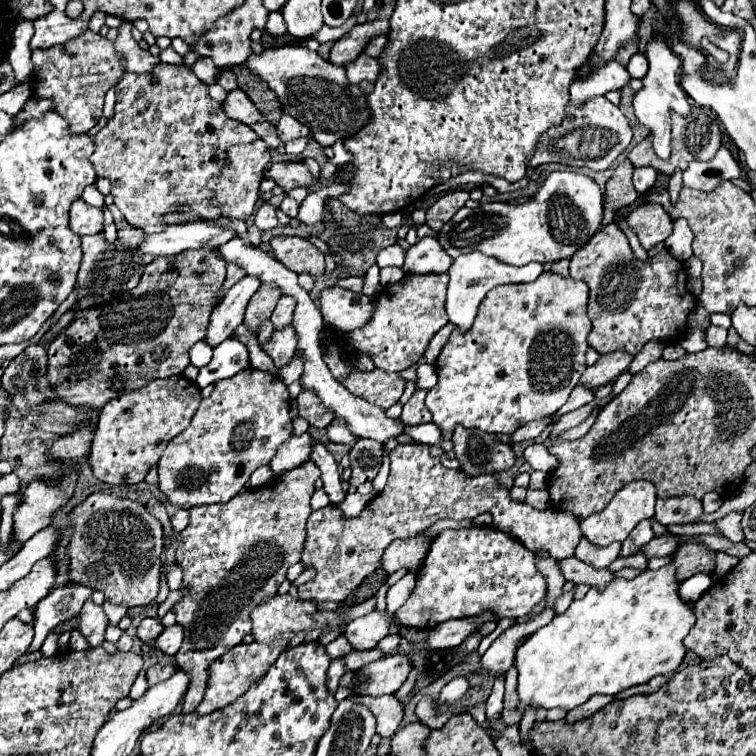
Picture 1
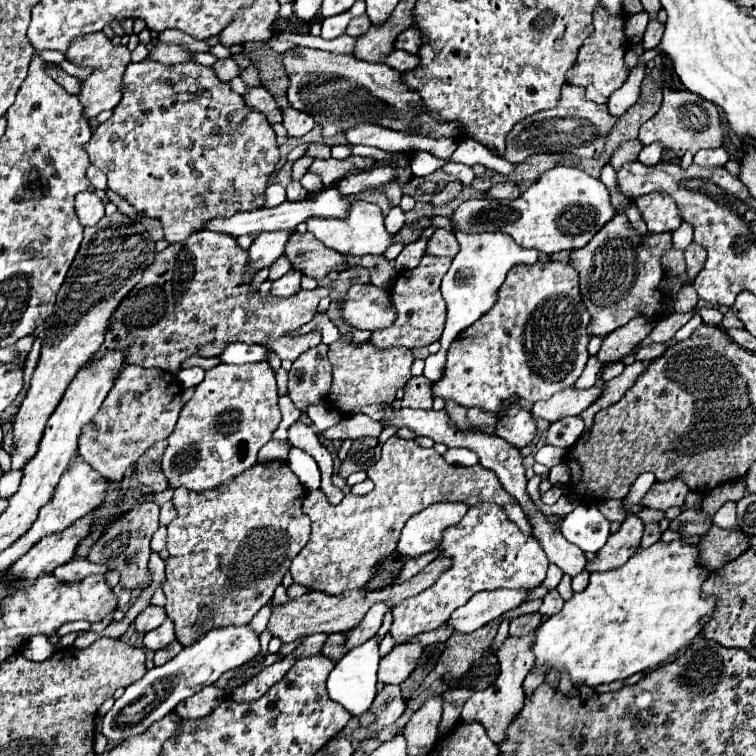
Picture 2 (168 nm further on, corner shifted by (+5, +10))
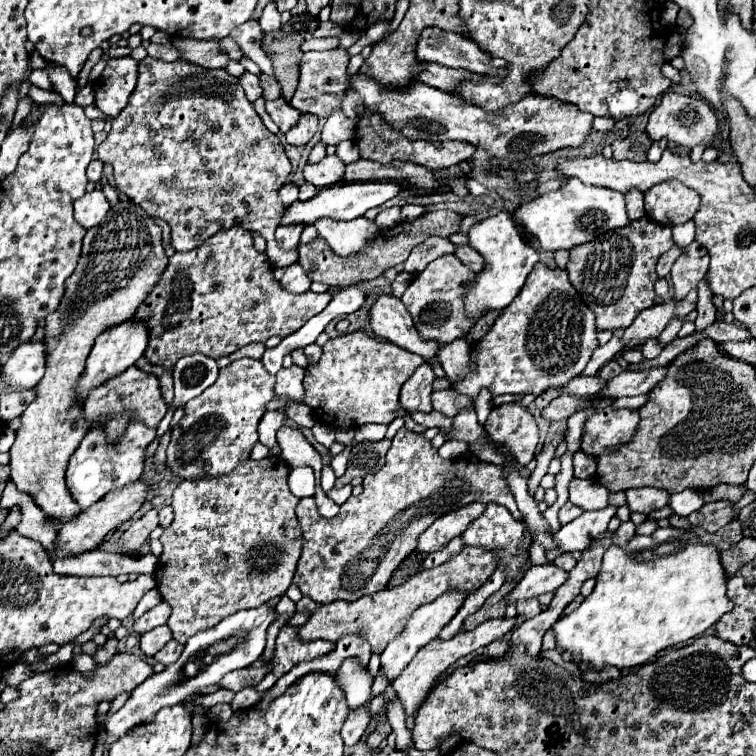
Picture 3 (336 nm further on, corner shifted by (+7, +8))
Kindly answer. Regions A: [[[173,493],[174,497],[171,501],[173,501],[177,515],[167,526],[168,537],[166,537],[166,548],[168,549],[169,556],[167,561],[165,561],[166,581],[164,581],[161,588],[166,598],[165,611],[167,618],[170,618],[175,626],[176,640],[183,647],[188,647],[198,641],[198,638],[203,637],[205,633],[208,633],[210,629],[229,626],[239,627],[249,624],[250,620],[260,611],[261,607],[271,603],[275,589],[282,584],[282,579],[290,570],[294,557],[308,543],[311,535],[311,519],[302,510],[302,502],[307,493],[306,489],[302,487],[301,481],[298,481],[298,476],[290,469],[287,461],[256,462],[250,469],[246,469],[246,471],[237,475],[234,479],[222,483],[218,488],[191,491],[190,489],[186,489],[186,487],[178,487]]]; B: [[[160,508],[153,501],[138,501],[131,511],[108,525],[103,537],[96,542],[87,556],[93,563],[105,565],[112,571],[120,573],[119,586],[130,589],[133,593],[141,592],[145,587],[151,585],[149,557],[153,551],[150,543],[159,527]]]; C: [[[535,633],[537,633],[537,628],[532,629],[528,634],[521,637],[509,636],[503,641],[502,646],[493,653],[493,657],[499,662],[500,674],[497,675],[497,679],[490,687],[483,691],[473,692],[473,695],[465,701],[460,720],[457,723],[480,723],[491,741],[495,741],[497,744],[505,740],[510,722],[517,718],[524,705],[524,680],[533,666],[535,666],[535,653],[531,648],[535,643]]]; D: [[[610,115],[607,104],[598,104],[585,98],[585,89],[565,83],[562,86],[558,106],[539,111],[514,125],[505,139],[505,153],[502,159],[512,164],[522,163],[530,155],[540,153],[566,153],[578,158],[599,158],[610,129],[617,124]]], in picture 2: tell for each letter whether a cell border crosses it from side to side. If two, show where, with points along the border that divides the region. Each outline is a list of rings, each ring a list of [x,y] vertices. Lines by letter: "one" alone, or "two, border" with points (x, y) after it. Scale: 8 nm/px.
A: one
B: one
C: one
D: one

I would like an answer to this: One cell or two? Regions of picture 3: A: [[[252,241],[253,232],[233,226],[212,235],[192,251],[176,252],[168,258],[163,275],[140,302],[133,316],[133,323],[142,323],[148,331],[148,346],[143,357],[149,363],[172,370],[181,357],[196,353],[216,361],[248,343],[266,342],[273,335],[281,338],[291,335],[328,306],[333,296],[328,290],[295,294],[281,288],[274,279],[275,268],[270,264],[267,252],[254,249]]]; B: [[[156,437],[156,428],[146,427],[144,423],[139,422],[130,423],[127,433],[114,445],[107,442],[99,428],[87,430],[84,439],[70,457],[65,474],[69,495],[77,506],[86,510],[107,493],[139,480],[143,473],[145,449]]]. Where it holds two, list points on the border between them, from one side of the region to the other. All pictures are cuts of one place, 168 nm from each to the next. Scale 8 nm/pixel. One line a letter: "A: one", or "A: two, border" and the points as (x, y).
A: one
B: one

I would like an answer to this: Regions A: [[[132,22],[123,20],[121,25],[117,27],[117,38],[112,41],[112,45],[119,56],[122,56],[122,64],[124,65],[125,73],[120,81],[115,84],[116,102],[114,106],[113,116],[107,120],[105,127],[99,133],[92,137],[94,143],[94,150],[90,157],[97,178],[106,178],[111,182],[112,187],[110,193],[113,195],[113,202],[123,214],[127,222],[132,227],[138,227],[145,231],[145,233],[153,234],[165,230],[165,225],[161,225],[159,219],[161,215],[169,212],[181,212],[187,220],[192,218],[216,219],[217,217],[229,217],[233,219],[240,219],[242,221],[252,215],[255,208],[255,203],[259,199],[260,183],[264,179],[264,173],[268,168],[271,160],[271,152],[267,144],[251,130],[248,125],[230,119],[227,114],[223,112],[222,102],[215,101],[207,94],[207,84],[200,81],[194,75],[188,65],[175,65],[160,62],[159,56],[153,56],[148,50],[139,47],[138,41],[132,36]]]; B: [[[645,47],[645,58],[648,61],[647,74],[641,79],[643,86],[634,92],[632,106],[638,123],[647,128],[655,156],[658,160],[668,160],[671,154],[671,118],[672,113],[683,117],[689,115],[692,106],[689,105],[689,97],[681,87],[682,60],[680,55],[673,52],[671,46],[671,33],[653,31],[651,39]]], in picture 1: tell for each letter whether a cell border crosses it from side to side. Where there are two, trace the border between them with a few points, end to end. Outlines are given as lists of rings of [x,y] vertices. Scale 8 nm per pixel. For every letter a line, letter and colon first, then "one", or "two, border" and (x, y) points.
A: two, border (160, 62), (152, 69), (142, 73), (125, 72)
B: one

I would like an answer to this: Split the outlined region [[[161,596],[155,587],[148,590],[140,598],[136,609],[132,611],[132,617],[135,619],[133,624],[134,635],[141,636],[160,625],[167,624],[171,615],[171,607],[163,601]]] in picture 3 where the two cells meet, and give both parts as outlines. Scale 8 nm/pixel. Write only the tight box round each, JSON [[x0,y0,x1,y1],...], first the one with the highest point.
[[132,587,163,620],[133,600,171,636]]

